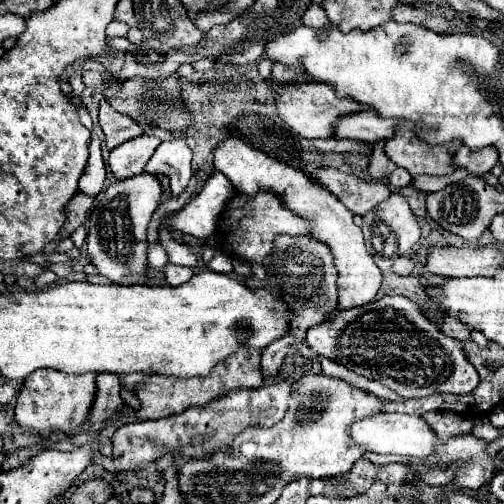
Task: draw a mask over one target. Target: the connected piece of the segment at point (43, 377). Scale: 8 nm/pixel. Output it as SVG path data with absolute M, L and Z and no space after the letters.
M36 370L36 374L30 374L30 378L26 378L16 398L14 406L16 422L28 432L44 432L46 428L70 432L78 428L86 420L96 398L96 376L98 374L70 376L58 370Z

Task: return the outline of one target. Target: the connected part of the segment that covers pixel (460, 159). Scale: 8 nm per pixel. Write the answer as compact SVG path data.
M460 146L458 152L454 154L454 168L466 170L472 176L488 174L496 162L498 162L498 152L494 148L468 150L466 146Z

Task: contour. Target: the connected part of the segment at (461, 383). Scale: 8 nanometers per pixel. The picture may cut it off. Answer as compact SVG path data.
M384 296L370 304L352 310L336 310L328 320L314 326L306 334L306 344L324 358L330 358L348 370L378 380L402 398L424 398L432 394L470 394L478 386L478 372L466 360L460 344L454 338L448 338L438 324L428 320L426 312L404 296Z

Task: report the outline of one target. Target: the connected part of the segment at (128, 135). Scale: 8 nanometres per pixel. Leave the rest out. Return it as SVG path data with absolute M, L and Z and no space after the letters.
M106 100L100 102L100 128L106 136L106 146L108 150L114 150L116 146L124 144L126 140L132 140L136 136L142 136L142 128L126 114L116 112Z

